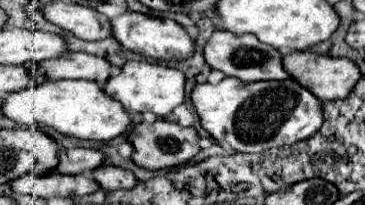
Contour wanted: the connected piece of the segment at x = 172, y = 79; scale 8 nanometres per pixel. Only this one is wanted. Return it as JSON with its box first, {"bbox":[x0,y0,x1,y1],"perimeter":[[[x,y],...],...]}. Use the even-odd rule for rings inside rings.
{"bbox":[104,61,186,117],"perimeter":[[[128,61],[118,75],[112,75],[108,79],[108,83],[104,85],[104,91],[116,101],[120,101],[124,109],[130,113],[152,111],[158,117],[166,117],[186,101],[184,83],[186,83],[186,77],[178,69],[162,67],[158,63],[148,63],[148,61]]]}

